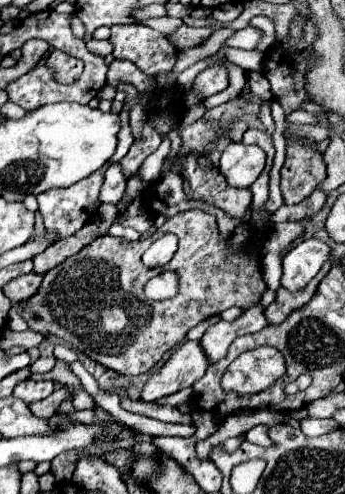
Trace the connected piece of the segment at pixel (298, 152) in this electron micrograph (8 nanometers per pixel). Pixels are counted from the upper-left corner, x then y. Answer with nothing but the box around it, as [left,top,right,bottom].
[281,139,327,205]

